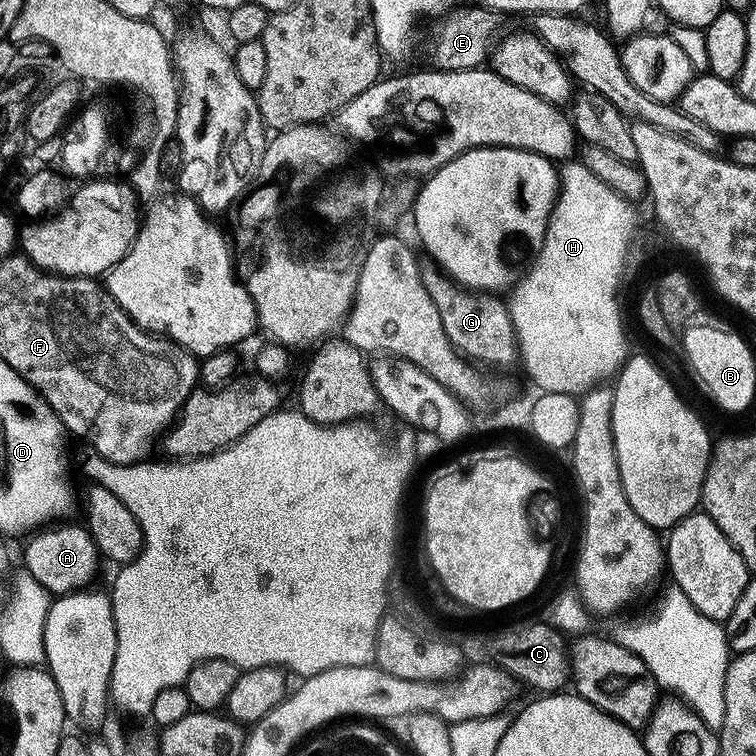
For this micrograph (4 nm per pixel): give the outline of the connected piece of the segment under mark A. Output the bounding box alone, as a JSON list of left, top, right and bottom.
[23,522,102,597]

